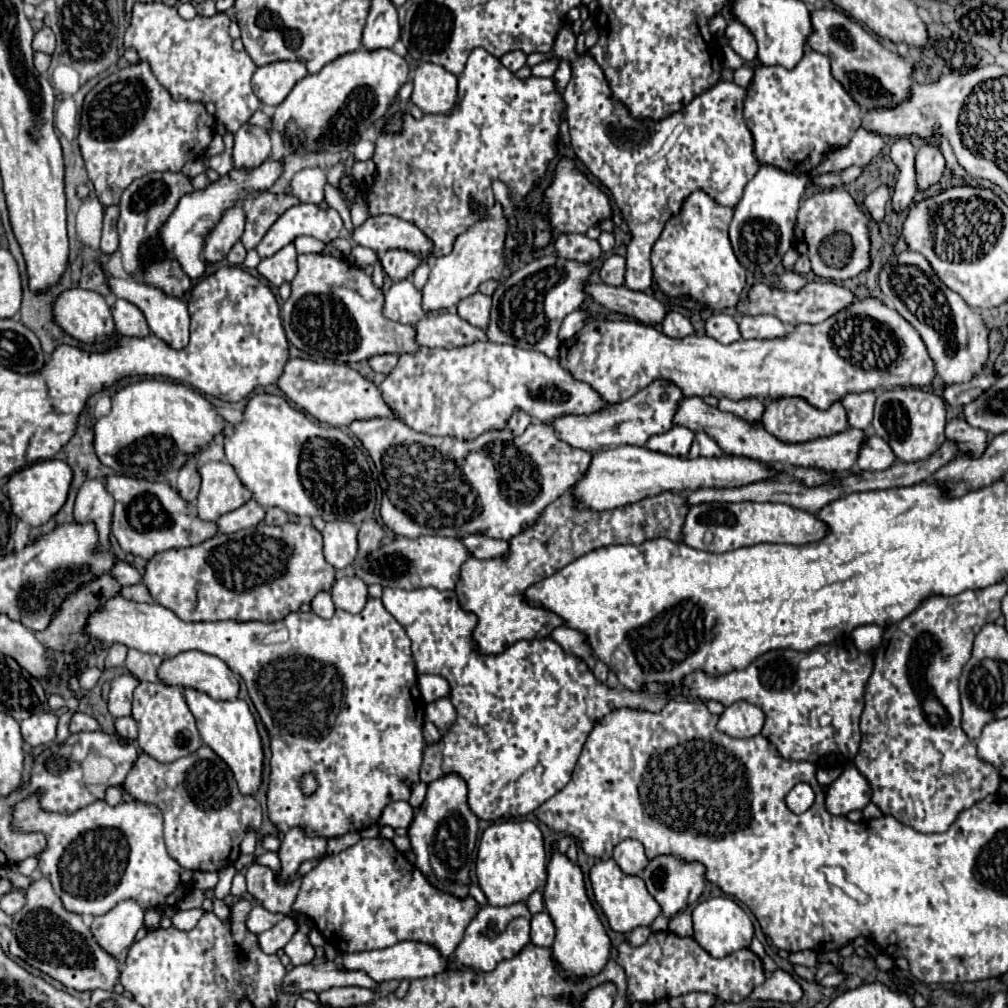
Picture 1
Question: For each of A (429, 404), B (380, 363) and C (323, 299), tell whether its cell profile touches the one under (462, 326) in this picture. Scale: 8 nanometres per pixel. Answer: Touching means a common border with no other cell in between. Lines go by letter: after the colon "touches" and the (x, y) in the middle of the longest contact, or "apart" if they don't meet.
A: touches (454, 347)
B: apart
C: touches (415, 336)

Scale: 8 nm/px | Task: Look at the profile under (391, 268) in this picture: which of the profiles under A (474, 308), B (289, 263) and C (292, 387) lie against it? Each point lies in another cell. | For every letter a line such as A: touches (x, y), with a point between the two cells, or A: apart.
A: apart
B: apart
C: apart

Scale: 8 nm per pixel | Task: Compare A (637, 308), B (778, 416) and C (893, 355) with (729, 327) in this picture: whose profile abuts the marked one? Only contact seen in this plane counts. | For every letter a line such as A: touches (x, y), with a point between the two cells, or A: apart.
A: apart
B: apart
C: touches (718, 341)

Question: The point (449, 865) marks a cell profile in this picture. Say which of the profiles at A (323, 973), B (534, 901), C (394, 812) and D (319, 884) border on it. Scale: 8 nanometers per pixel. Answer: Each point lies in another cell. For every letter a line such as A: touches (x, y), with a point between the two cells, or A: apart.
A: apart
B: apart
C: touches (412, 820)
D: touches (435, 886)

